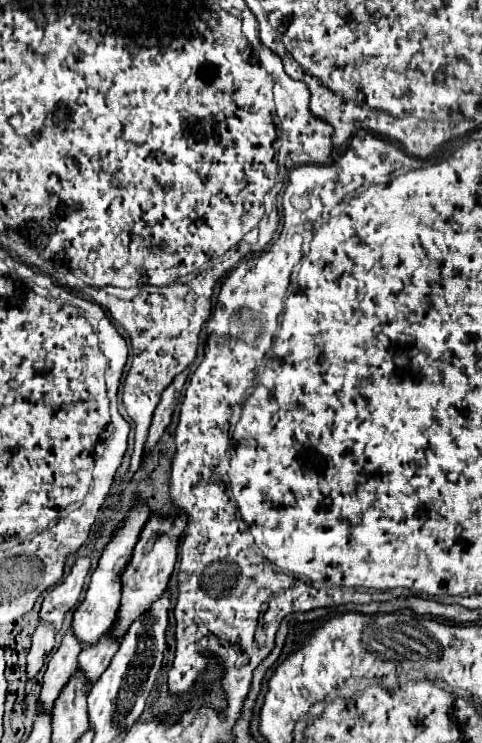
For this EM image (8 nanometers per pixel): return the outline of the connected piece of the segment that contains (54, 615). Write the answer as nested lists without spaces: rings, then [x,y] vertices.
[[[89,556],[75,558],[75,562],[69,570],[69,576],[63,580],[63,584],[59,584],[51,592],[47,592],[47,596],[41,604],[41,618],[47,622],[53,622],[57,626],[57,630],[61,628],[65,612],[71,610],[73,604],[79,600],[89,566],[91,566]]]

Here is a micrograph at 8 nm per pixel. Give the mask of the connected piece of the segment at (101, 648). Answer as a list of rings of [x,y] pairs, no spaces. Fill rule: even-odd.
[[[109,630],[103,638],[99,638],[99,642],[95,646],[85,646],[81,650],[79,668],[85,672],[91,686],[105,672],[105,668],[109,666],[109,662],[117,650],[119,650],[119,642],[115,642],[115,638],[111,638]]]

